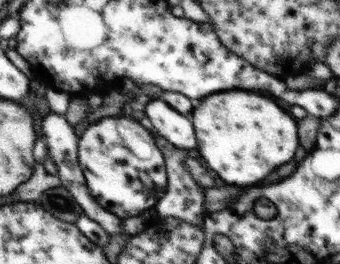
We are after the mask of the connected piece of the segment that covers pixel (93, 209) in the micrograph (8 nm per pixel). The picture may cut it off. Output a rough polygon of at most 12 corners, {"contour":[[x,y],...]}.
{"contour":[[65,115],[41,121],[47,156],[60,186],[109,235],[123,234],[123,219],[89,194],[77,164],[78,139]]}

